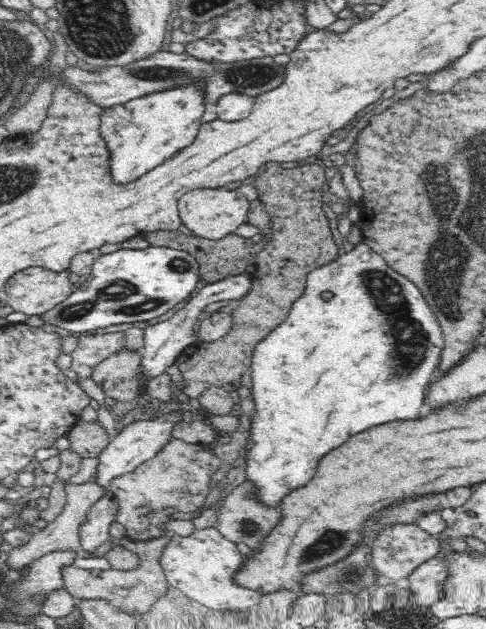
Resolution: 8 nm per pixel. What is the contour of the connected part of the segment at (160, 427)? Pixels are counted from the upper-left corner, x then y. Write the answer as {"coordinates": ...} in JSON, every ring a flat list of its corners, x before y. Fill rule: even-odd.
{"coordinates":[[171,412,155,420,144,419,144,416,139,416,133,423,122,428,115,438,110,440,110,443,96,456,97,472,93,475,93,480,97,482,97,486,109,490,112,480,119,478,119,475,133,472,135,468,139,468,143,462,151,460,157,452,167,446,172,437,172,426,175,421,183,419,181,412]]}

